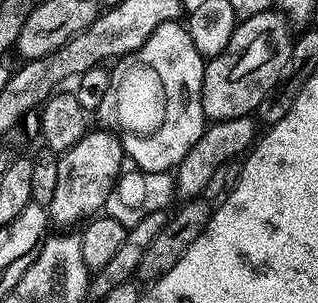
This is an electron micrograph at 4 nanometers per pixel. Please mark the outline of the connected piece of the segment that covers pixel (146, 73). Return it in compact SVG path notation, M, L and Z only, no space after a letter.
M178 20L164 22L156 27L147 41L135 52L121 57L112 68L112 105L118 119L117 135L122 141L123 153L139 168L153 172L170 172L196 146L208 121L202 109L202 79L206 64L204 57L192 42L190 29Z

